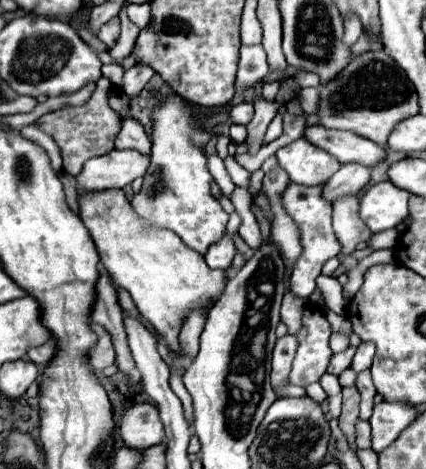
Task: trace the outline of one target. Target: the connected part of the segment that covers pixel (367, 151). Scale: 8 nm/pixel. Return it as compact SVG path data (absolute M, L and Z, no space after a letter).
M313 125L313 127L305 127L303 139L327 151L329 155L337 157L339 163L355 161L373 167L385 157L383 147L349 131L329 131L321 125Z

